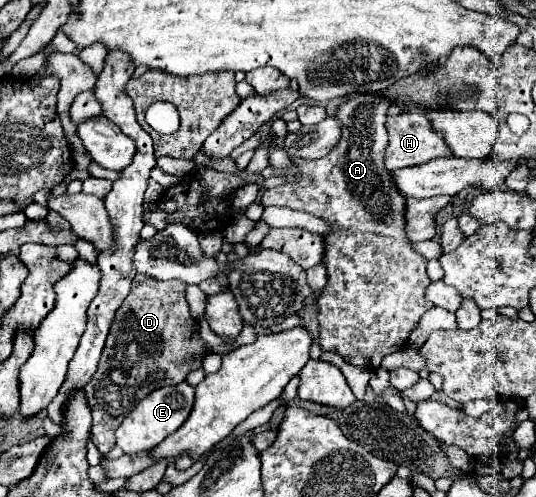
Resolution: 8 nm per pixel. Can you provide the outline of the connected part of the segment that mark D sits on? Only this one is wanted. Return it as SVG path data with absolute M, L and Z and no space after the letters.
M138 273L134 277L134 285L128 293L128 297L122 301L122 305L116 311L114 323L110 327L110 333L106 337L106 345L98 363L98 369L94 377L84 387L86 399L92 411L92 443L98 447L102 455L108 455L110 449L116 445L114 431L122 423L122 419L138 405L142 397L146 397L150 391L182 383L188 375L188 371L202 367L202 359L208 353L206 343L200 337L198 321L192 319L188 311L188 301L184 297L186 283L184 281L158 281L148 275Z

